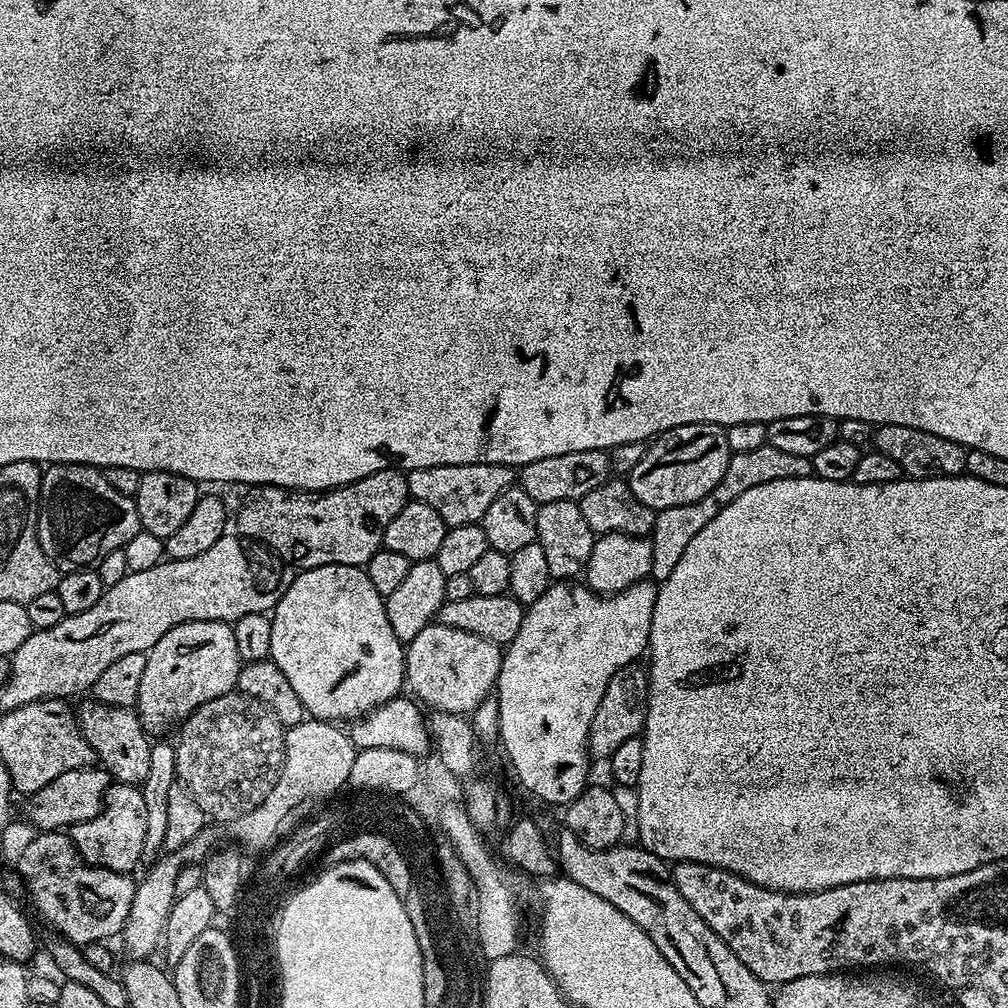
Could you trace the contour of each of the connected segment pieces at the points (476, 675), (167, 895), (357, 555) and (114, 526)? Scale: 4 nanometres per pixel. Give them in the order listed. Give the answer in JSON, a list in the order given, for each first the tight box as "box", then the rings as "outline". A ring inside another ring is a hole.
[{"box":[404,622,501,716],"outline":[[[433,622],[426,625],[419,634],[414,634],[412,640],[407,641],[404,649],[406,688],[421,705],[429,704],[429,709],[459,716],[471,714],[480,703],[493,695],[501,659],[501,645],[486,642],[486,638],[478,638],[478,634],[466,634],[466,630],[454,630],[454,626]]]},{"box":[118,840,204,962],"outline":[[[191,840],[186,846],[182,846],[176,852],[168,852],[155,866],[147,869],[148,873],[133,887],[134,902],[130,902],[130,914],[126,918],[124,928],[118,937],[119,943],[124,943],[126,951],[132,955],[136,962],[144,962],[149,959],[152,951],[159,949],[162,944],[161,933],[166,926],[166,918],[172,909],[172,903],[176,901],[176,879],[178,870],[184,868],[184,860],[201,857],[204,849],[197,840]]]},{"box":[234,468,410,570],"outline":[[[399,468],[378,470],[361,480],[344,484],[340,488],[329,488],[327,492],[306,492],[291,488],[279,488],[273,484],[262,484],[247,489],[240,509],[234,512],[234,528],[241,537],[261,540],[281,556],[285,565],[297,570],[321,568],[322,566],[367,565],[373,554],[379,552],[386,534],[386,526],[410,502],[407,475]]]},{"box":[36,464,141,570],"outline":[[[49,464],[43,469],[36,533],[53,564],[72,570],[95,565],[106,554],[124,549],[141,530],[135,499],[118,494],[101,469],[87,464]]]}]

